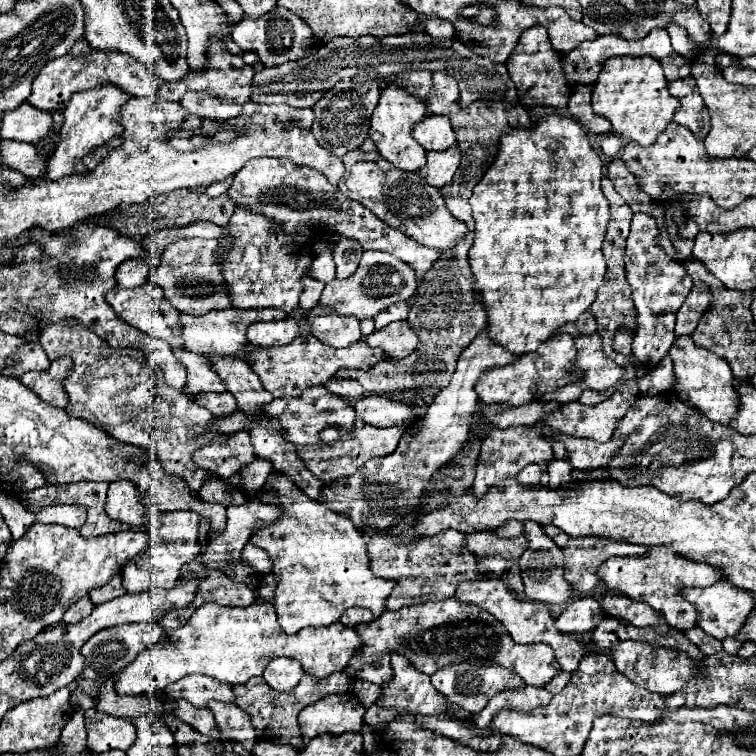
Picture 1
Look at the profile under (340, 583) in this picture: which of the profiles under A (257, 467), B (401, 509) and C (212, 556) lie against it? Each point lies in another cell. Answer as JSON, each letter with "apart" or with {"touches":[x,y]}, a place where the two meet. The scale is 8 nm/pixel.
{"A":{"touches":[263,484]},"B":{"touches":[340,513]},"C":{"touches":[269,522]}}

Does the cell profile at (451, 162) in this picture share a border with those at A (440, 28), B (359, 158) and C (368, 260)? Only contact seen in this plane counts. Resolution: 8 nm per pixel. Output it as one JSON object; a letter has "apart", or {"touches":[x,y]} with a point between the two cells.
{"A":"apart","B":{"touches":[427,182]},"C":"apart"}

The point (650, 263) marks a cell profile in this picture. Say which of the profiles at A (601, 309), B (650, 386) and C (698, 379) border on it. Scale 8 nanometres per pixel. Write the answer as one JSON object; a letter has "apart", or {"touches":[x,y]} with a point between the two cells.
{"A":{"touches":[629,284]},"B":{"touches":[657,364]},"C":{"touches":[671,345]}}

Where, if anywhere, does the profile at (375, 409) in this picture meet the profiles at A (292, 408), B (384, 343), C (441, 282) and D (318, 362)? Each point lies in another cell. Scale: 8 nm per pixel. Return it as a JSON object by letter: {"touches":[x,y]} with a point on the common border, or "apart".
{"A":{"touches":[355,411]},"B":"apart","C":{"touches":[379,395]},"D":"apart"}

